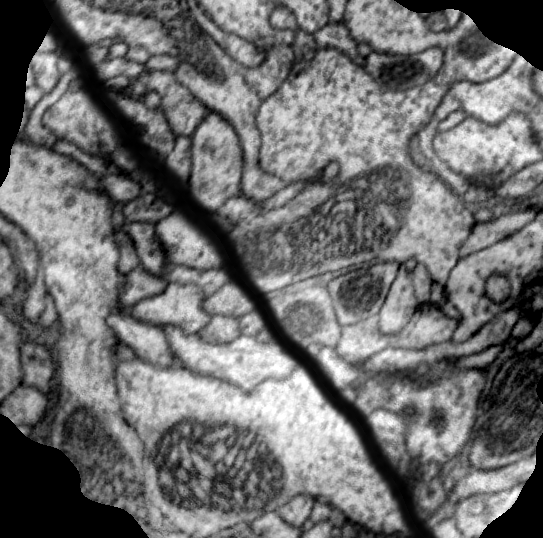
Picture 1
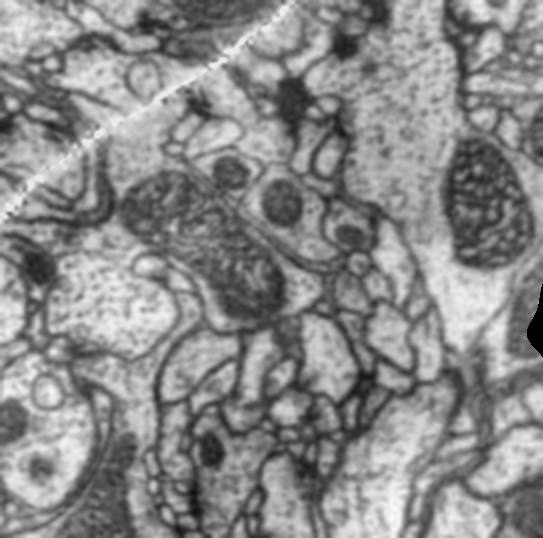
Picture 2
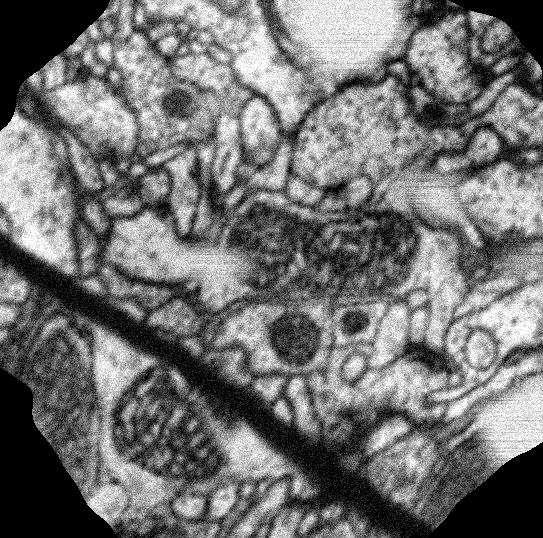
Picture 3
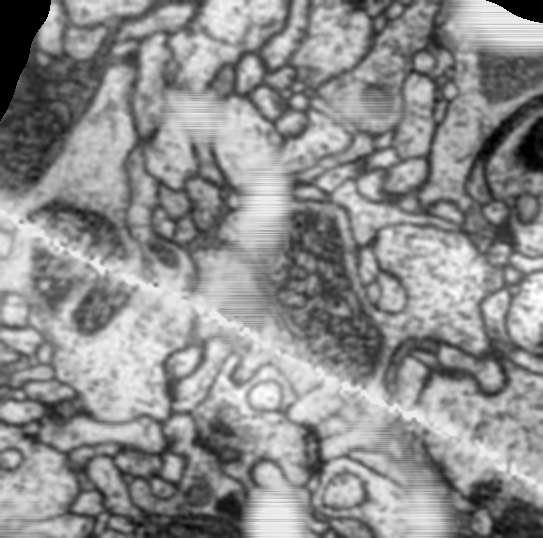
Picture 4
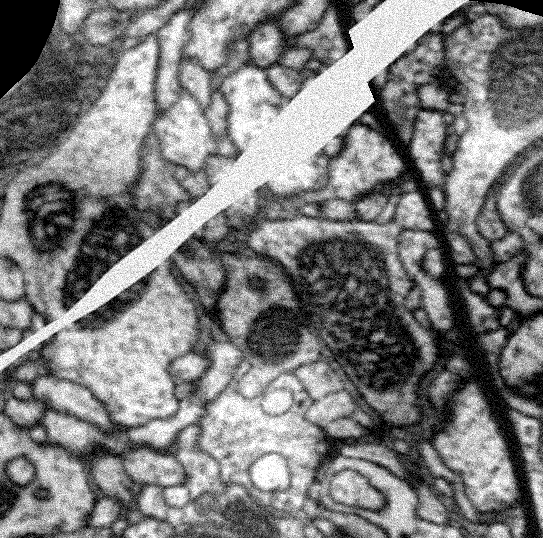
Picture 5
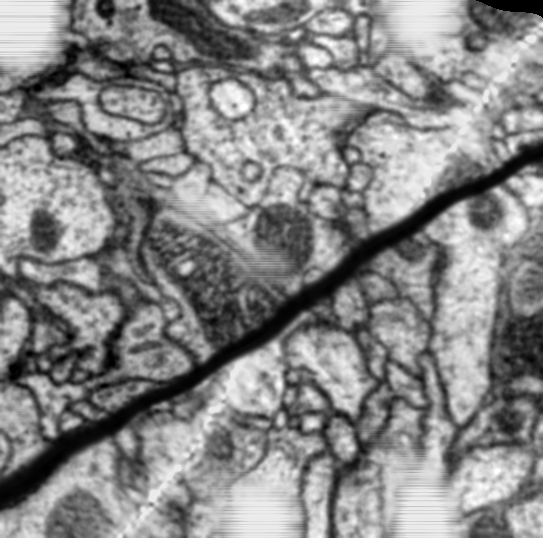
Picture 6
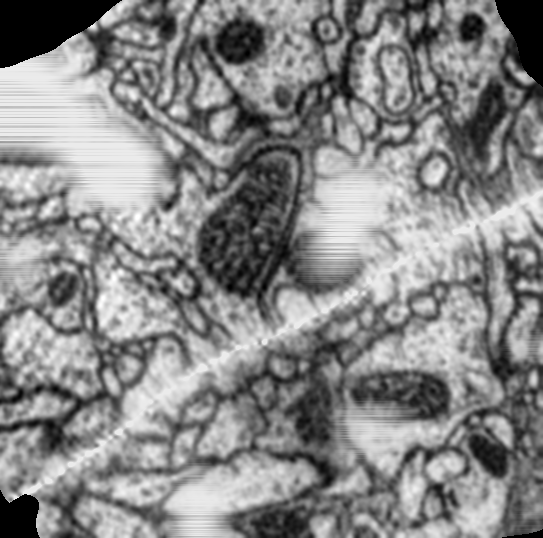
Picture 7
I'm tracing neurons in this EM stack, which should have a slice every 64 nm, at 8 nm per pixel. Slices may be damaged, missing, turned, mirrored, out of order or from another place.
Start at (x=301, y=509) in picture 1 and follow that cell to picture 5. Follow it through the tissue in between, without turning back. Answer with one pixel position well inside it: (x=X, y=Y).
(x=19, y=315)

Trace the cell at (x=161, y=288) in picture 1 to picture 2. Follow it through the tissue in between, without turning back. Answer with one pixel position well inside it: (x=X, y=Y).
(x=389, y=378)

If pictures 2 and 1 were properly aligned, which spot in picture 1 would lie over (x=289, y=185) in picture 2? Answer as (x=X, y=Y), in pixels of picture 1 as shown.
(x=312, y=336)

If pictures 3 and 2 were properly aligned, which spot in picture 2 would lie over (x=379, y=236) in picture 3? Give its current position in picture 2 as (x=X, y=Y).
(x=160, y=220)

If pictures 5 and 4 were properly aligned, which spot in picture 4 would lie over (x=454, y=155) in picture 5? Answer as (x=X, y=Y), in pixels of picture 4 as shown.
(x=443, y=122)

